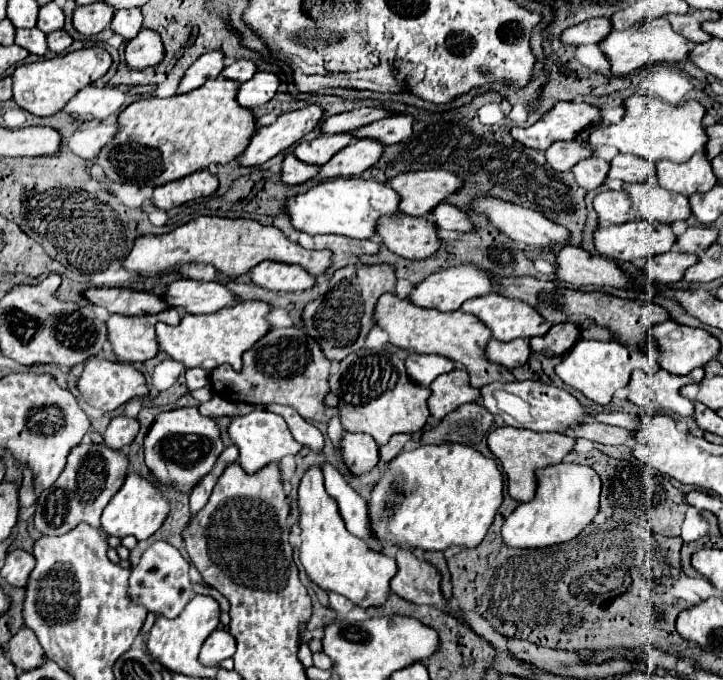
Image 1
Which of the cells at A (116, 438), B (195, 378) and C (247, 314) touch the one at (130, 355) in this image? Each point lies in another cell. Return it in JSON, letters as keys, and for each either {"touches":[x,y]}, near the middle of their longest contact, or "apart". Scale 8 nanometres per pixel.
{"A":"apart","B":"apart","C":{"touches":[167,324]}}

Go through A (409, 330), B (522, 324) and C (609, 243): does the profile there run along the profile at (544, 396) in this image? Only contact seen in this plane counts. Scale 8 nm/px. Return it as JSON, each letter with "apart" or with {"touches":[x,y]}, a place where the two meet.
{"A":{"touches":[488,382]},"B":"apart","C":"apart"}

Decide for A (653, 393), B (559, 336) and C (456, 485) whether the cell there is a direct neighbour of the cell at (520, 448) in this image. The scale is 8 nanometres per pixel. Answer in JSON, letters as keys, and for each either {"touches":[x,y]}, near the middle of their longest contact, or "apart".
{"A":"apart","B":"apart","C":{"touches":[503,475]}}

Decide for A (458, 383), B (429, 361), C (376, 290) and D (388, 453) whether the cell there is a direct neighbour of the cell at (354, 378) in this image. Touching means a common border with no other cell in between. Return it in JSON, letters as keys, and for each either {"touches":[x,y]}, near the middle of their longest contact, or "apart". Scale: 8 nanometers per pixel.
{"A":{"touches":[427,401]},"B":{"touches":[411,379]},"C":{"touches":[351,353]},"D":{"touches":[392,436]}}

